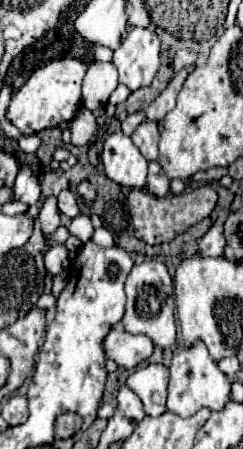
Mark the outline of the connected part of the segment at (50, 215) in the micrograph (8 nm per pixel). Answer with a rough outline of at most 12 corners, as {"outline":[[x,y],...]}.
{"outline":[[55,197],[45,199],[39,221],[45,237],[59,227]]}

